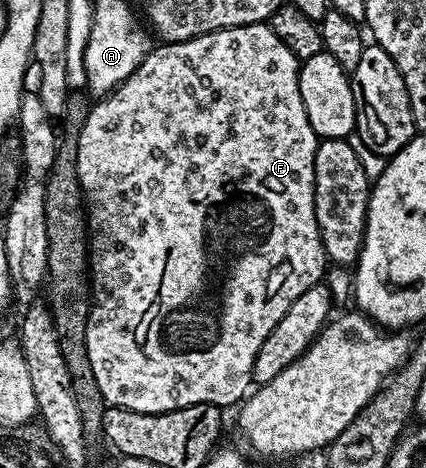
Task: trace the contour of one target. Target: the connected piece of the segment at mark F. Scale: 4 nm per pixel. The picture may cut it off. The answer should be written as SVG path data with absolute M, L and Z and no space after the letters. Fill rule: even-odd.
M255 22L249 26L231 26L225 30L200 34L185 42L165 42L157 45L149 50L142 60L142 64L138 64L136 71L121 86L116 87L111 94L101 97L97 101L100 103L97 106L95 103L89 109L86 124L78 136L78 148L80 149L78 180L84 193L84 204L88 216L88 260L90 263L90 309L84 339L86 340L86 352L90 356L90 368L94 368L94 380L98 380L98 392L102 392L108 406L126 408L143 414L165 414L171 410L203 402L221 408L232 405L235 407L249 393L250 387L253 385L254 356L258 356L258 348L262 348L262 340L266 340L266 336L270 336L270 332L274 332L274 324L278 324L278 320L282 320L282 316L286 316L290 304L294 304L294 300L298 300L298 296L302 296L302 292L306 292L306 288L318 284L325 277L323 274L326 259L318 232L318 220L314 212L314 156L318 139L314 128L310 128L310 120L306 116L306 108L302 104L300 63L301 60L296 58L294 52L283 43L268 24Z

